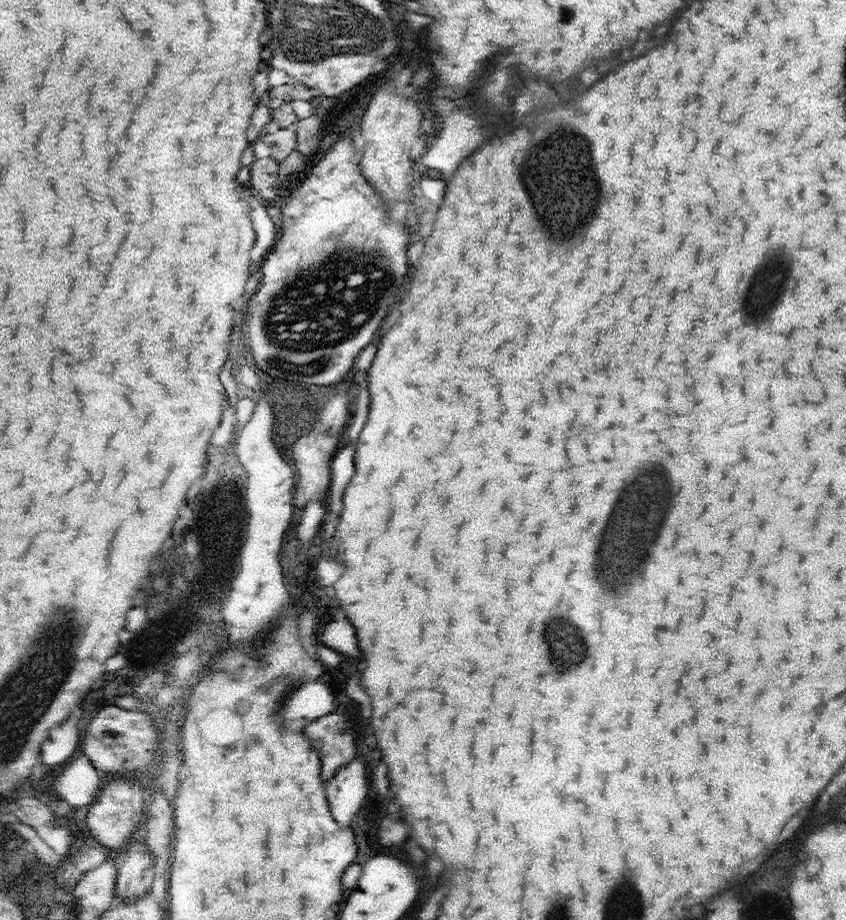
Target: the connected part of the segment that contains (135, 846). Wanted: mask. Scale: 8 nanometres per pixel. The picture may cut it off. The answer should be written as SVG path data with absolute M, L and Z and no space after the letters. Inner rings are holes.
M135 840L129 844L125 864L119 870L117 898L125 902L137 902L151 892L151 882L155 876L155 856L149 850L149 842Z

